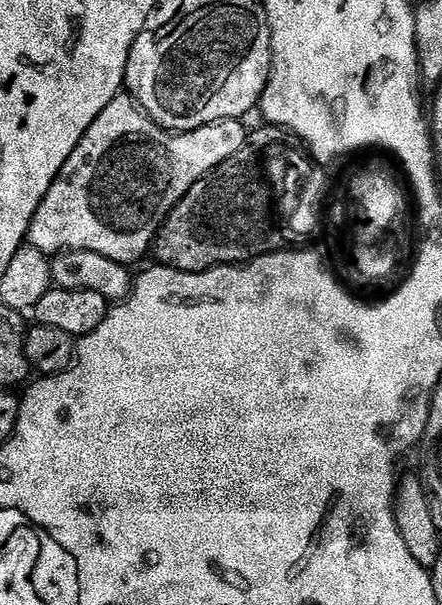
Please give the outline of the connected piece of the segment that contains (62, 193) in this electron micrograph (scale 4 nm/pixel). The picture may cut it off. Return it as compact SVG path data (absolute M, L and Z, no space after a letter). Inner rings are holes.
M120 93L106 106L104 113L100 113L100 117L96 117L96 121L92 121L88 133L84 133L80 145L76 145L72 157L68 157L64 169L60 169L52 189L48 189L40 209L36 209L36 213L30 222L29 246L40 249L44 254L51 257L59 255L61 251L91 251L92 253L100 253L100 257L108 257L117 263L134 265L137 259L145 257L146 250L149 247L151 250L155 246L162 223L170 216L174 206L188 193L188 189L192 189L192 185L196 185L196 181L205 179L210 172L215 171L221 163L228 161L228 157L235 155L244 146L248 138L248 127L245 127L244 124L245 122L236 119L221 119L219 123L209 123L195 131L181 133L163 131L160 125L156 125L150 120L150 116L134 102L134 98L129 93Z

